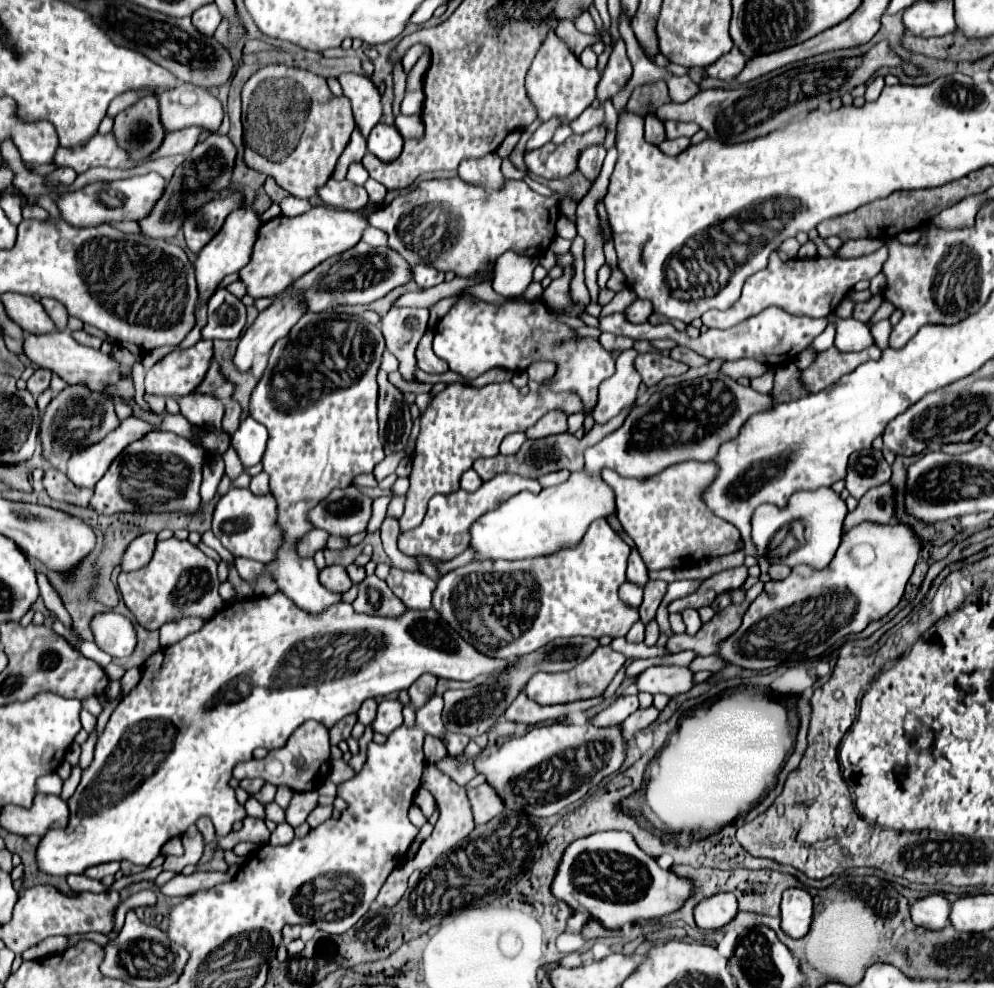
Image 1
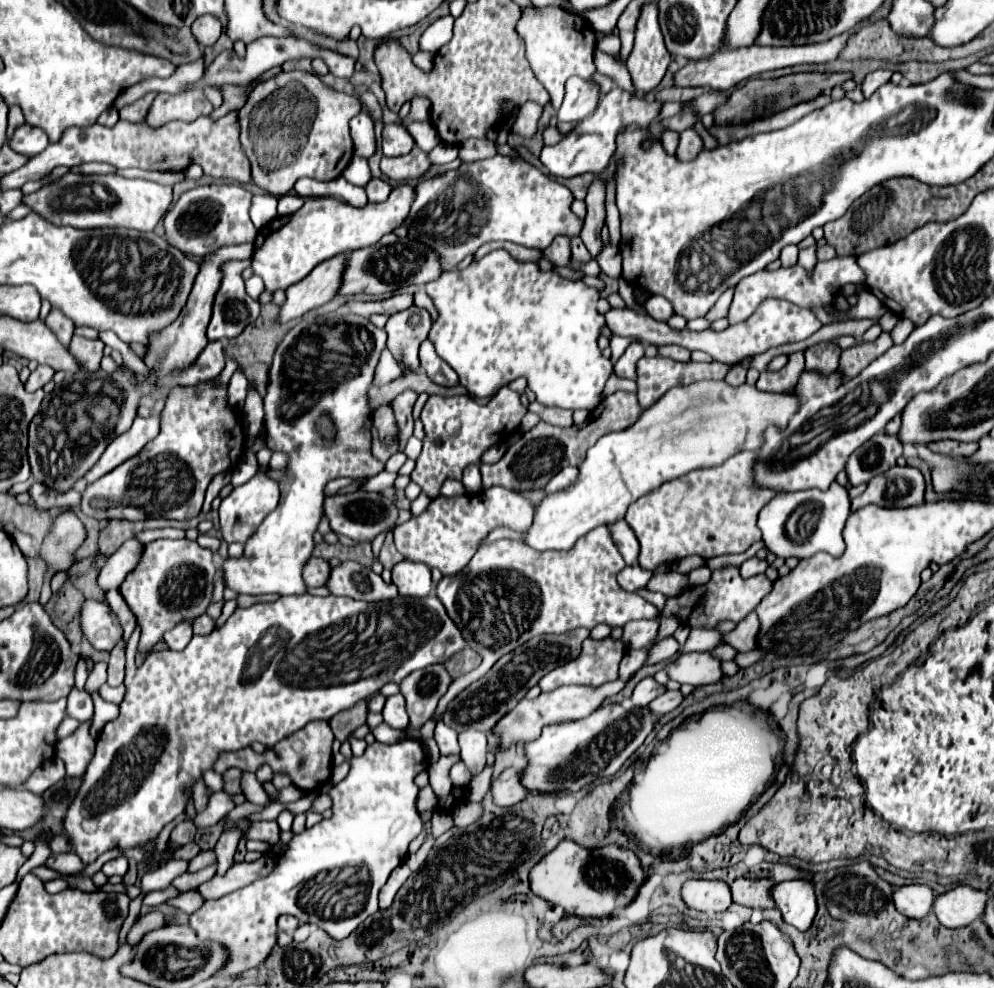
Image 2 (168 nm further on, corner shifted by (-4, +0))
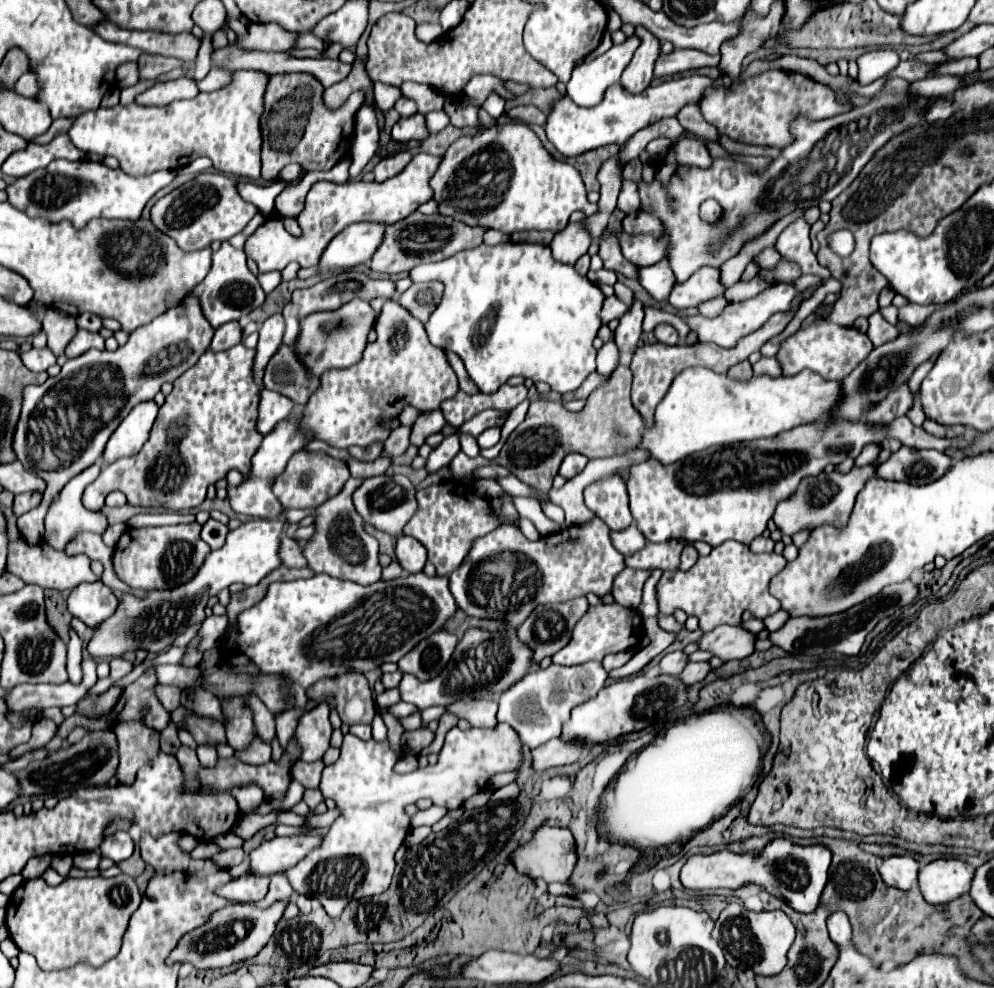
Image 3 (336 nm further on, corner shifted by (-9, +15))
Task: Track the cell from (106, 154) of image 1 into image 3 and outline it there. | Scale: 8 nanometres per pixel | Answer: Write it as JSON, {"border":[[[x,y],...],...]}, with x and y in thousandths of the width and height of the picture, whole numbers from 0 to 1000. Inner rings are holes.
{"border":[[[238,71],[232,77],[232,83],[216,93],[200,93],[192,101],[178,101],[170,107],[140,107],[136,103],[114,109],[98,109],[77,117],[69,140],[84,154],[96,154],[102,158],[116,158],[120,168],[130,178],[148,178],[158,172],[178,172],[184,160],[184,168],[194,164],[198,158],[212,160],[216,172],[224,176],[234,176],[242,180],[263,180],[263,115],[265,115],[265,97],[271,83],[271,75],[257,71]]]}

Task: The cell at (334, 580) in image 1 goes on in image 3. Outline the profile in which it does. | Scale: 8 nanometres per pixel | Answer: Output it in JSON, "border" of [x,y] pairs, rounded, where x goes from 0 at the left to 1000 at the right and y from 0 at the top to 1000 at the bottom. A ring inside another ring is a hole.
{"border":[[[283,543],[283,553],[281,553],[281,565],[283,571],[289,575],[305,575],[307,571],[307,563],[305,563],[305,555],[299,553],[299,549],[291,543]]]}

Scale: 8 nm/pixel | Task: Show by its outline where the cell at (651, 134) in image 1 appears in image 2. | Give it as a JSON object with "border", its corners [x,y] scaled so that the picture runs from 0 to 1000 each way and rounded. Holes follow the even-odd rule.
{"border":[[[666,131],[666,139],[664,139],[668,151],[672,155],[678,155],[680,149],[682,149],[682,135],[680,133],[674,133],[674,131]]]}

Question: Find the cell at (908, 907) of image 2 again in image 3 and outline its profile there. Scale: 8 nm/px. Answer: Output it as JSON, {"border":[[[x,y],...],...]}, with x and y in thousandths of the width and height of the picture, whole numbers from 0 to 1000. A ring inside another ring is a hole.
{"border":[[[892,866],[884,874],[884,885],[890,895],[914,901],[923,897],[923,877],[925,872],[916,866]]]}

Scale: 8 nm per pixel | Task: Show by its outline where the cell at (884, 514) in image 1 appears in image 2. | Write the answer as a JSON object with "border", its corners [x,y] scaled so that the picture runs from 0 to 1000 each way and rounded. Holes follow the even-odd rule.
{"border":[[[899,473],[889,481],[881,481],[873,495],[857,505],[857,517],[871,511],[883,511],[891,515],[907,515],[930,509],[930,483],[920,473]]]}

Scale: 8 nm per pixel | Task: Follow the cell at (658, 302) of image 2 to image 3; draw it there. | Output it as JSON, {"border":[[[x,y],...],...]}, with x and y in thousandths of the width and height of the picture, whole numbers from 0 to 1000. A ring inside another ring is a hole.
{"border":[[[707,269],[699,279],[693,283],[681,287],[673,300],[673,308],[679,312],[695,312],[703,310],[705,306],[725,302],[729,296],[729,289],[725,285],[725,273]]]}

